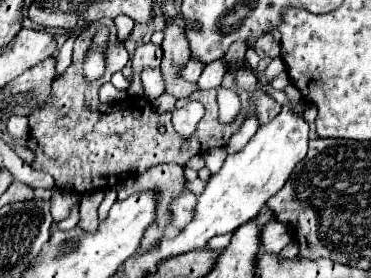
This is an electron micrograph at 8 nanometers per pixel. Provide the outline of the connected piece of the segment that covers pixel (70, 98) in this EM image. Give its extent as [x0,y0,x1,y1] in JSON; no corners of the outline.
[25,21,241,194]

